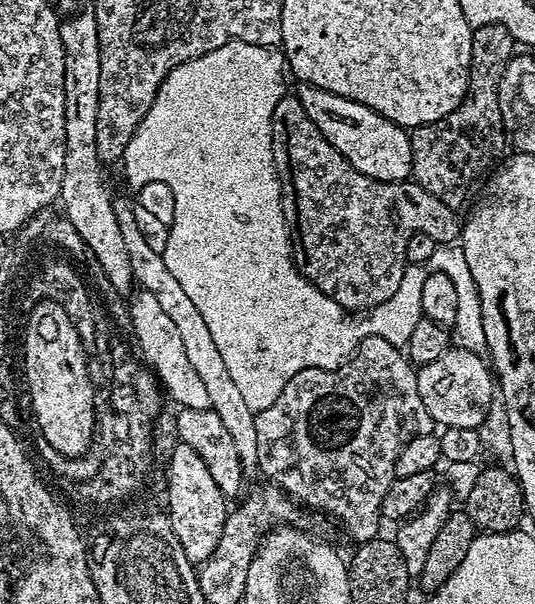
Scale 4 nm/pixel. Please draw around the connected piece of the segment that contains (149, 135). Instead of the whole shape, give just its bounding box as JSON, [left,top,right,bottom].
[121,40,385,414]

